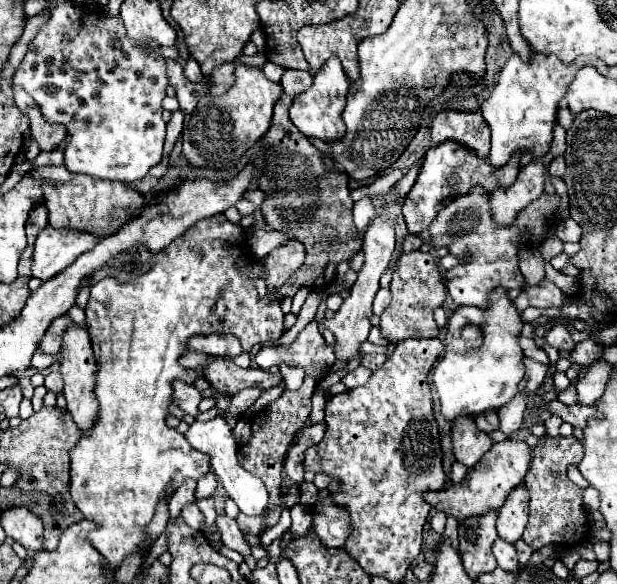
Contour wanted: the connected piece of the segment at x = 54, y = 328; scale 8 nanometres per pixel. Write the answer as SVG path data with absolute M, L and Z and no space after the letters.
M61 315L57 317L57 321L53 321L53 325L49 325L49 329L45 331L45 337L41 339L39 351L45 355L57 355L59 347L61 347L61 337L63 331L71 325L71 317L69 315Z

